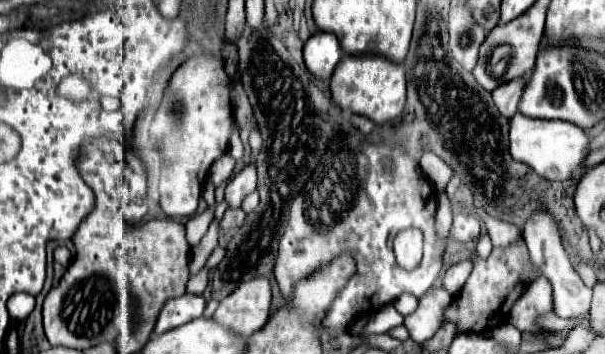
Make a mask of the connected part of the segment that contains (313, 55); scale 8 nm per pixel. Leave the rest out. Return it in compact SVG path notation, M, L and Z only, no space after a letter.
M317 32L303 46L303 60L307 70L321 80L331 78L339 58L341 46L331 32Z

